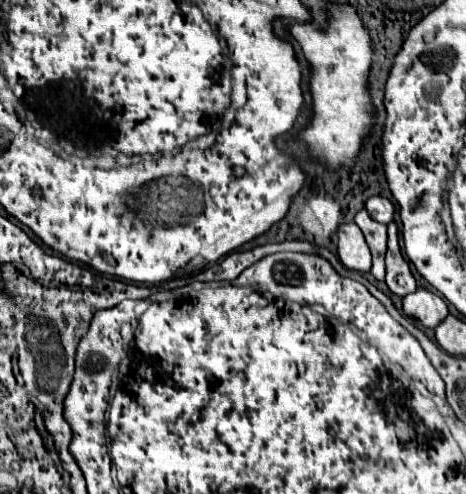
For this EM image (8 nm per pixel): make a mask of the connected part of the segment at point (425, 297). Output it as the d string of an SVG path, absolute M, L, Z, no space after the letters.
M424 288L404 296L402 308L424 328L436 328L448 316L448 304L444 302L444 298Z

